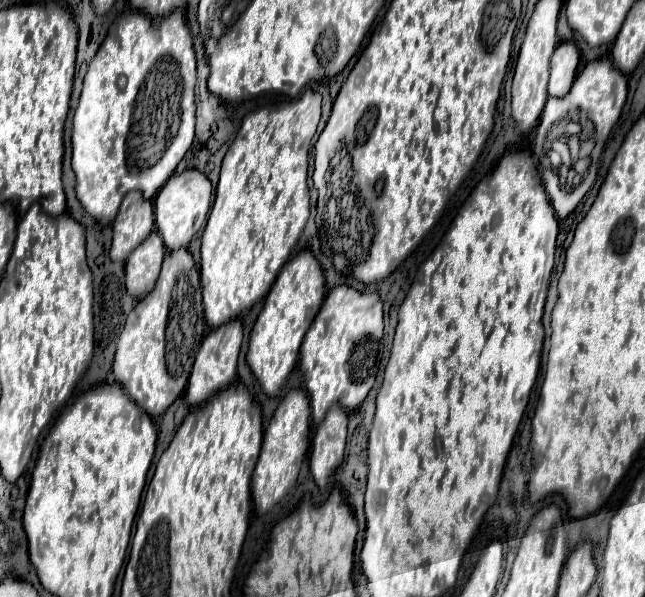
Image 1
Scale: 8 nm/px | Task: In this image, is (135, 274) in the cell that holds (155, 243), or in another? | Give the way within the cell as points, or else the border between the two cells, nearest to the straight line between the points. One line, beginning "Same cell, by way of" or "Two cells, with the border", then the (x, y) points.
Same cell, by way of (138, 255)

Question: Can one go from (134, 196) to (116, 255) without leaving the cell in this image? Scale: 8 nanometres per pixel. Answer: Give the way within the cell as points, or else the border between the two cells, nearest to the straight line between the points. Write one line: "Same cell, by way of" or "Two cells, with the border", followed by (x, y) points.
Same cell, by way of (137, 223), (133, 239)

